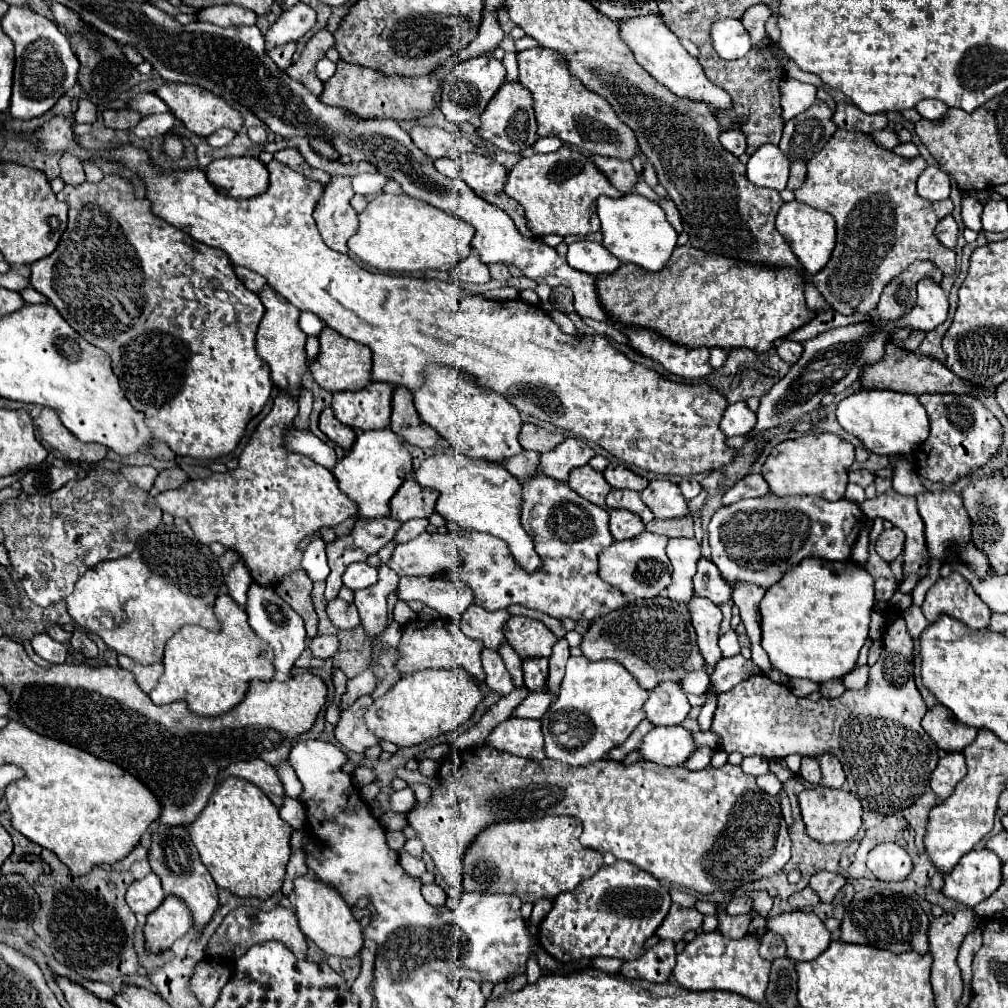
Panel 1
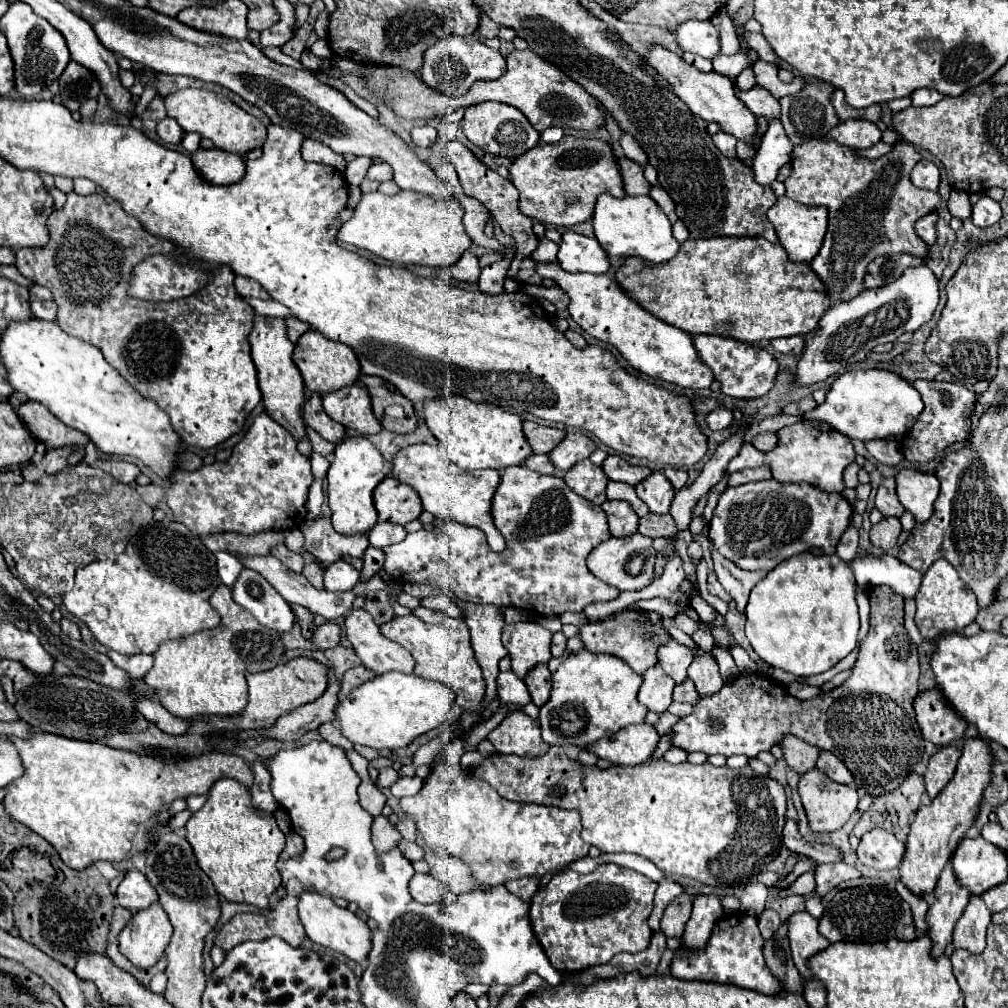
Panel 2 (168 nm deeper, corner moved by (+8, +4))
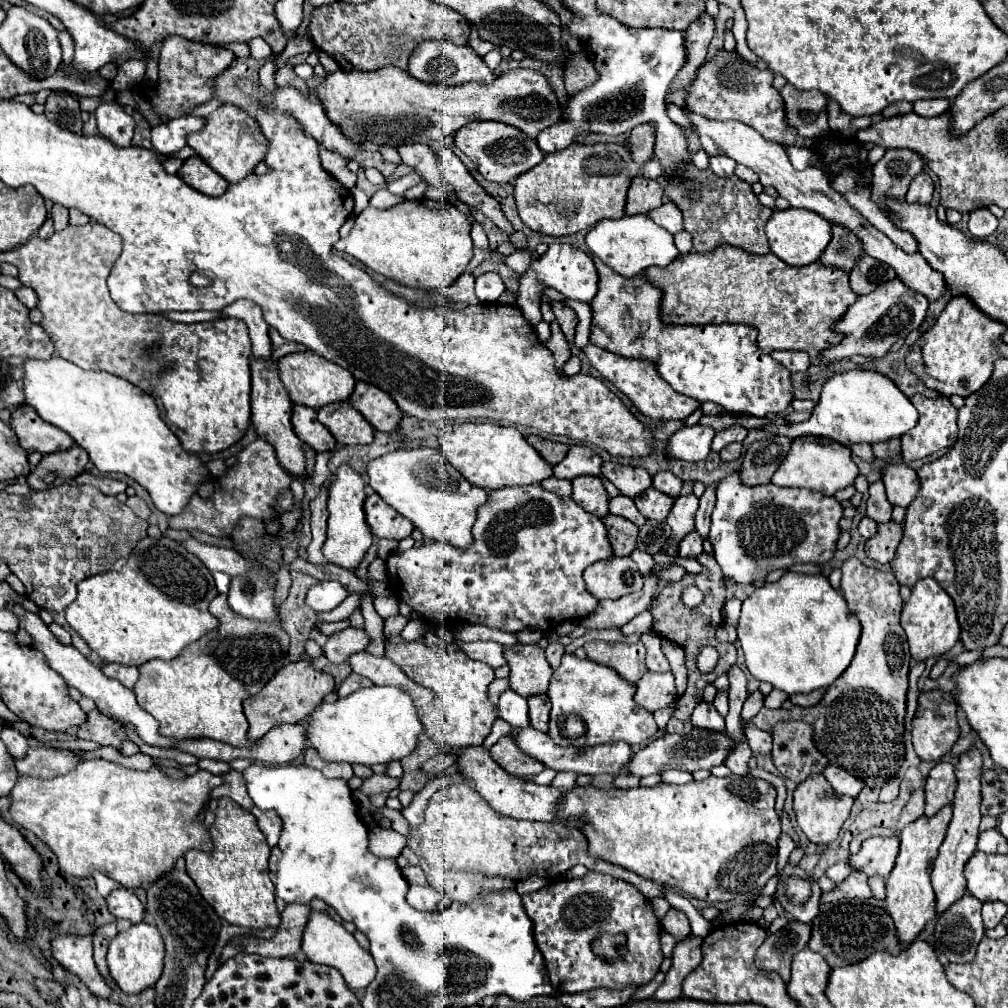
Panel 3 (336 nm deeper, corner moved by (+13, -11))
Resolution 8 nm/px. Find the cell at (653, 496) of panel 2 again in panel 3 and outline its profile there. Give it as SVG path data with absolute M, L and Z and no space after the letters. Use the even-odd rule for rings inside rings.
M648 488L646 492L642 492L640 496L634 498L634 504L640 510L640 514L646 516L648 520L664 522L674 504L674 498L658 492L656 488Z

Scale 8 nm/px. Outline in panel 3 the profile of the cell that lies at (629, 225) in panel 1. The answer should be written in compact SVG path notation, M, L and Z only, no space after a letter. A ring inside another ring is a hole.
M622 216L620 220L600 220L588 234L586 234L588 250L598 256L606 266L614 272L632 278L644 272L650 266L666 268L672 260L676 260L678 250L674 246L672 234L660 226L656 226L648 216Z

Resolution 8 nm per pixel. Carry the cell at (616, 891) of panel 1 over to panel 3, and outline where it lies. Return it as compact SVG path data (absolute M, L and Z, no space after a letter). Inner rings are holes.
M588 872L584 878L556 880L538 892L524 894L522 902L524 902L528 918L532 920L534 940L536 940L538 950L544 956L548 978L558 994L562 994L562 992L574 994L574 992L594 990L594 988L624 988L630 984L642 986L656 976L660 962L664 960L664 956L660 952L662 926L652 912L652 904L636 886L632 886L624 880L618 880L618 878L612 878L606 874L598 874L598 872ZM600 932L626 934L626 946L620 946L620 958L600 960L600 956L596 956L596 952L592 952L592 936L600 936Z

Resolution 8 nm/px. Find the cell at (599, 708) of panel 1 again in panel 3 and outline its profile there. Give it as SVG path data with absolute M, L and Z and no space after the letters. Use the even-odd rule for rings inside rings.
M566 654L562 658L560 668L552 674L548 698L552 702L548 736L560 746L598 746L606 742L624 740L628 744L640 744L656 734L656 722L650 712L640 708L634 702L636 686L624 682L612 668L596 664L592 660L578 660L574 654ZM578 718L584 726L580 736L568 734L568 720Z

